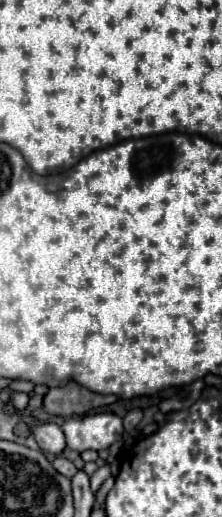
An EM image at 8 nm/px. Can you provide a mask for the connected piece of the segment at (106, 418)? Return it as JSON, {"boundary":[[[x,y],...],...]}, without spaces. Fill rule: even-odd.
{"boundary":[[[92,413],[84,417],[64,419],[62,431],[66,445],[78,453],[86,449],[108,449],[112,443],[122,439],[122,419],[114,413]]]}

